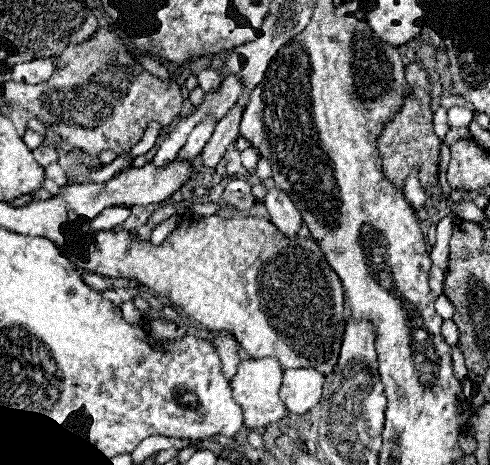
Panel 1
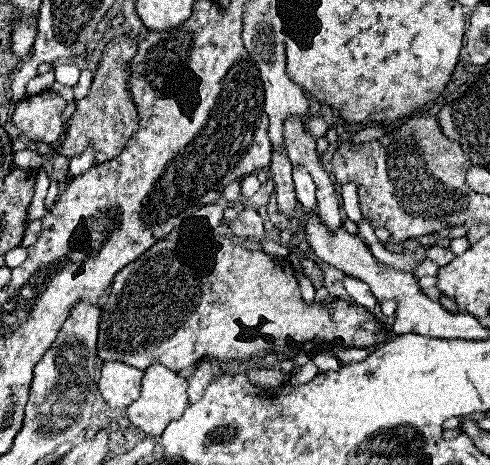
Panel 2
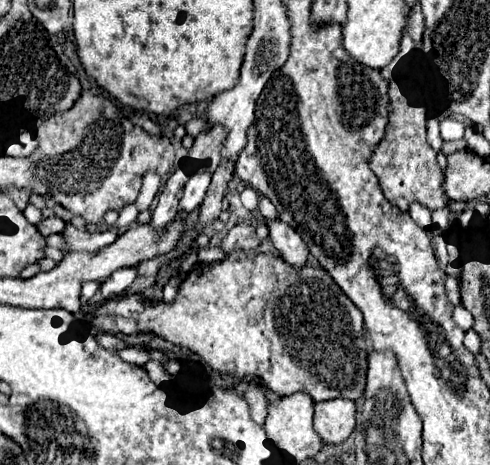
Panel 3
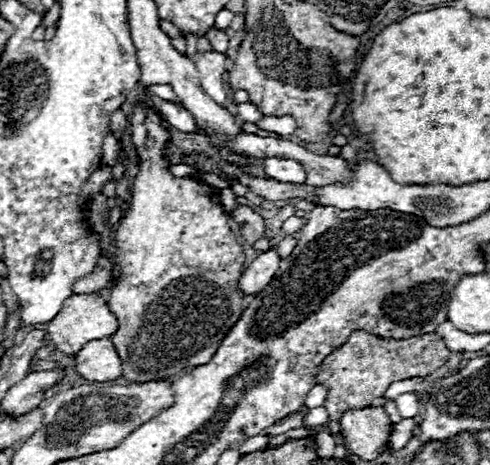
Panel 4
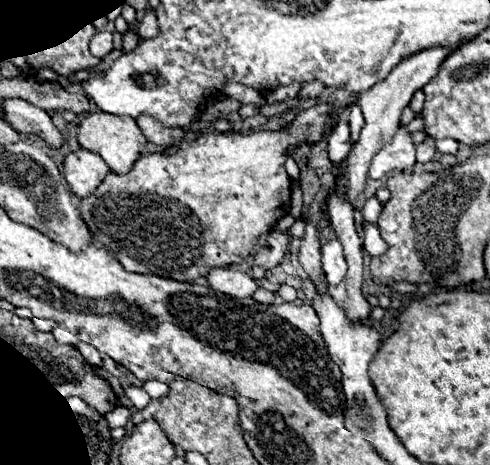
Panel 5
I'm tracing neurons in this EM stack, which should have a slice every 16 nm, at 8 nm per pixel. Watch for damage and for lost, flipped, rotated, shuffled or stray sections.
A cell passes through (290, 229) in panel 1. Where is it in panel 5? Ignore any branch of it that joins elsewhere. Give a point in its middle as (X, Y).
(235, 283)

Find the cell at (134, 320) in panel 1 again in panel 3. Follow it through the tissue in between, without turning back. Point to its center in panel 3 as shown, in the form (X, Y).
(156, 370)

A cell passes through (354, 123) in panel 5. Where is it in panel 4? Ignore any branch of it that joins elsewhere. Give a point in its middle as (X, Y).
(163, 92)

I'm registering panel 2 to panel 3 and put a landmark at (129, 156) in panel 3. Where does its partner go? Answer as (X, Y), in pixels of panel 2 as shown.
(376, 170)

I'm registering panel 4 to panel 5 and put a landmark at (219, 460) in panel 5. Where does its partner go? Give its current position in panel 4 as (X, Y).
(406, 368)

